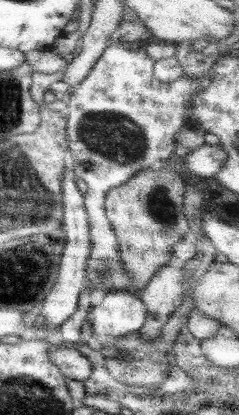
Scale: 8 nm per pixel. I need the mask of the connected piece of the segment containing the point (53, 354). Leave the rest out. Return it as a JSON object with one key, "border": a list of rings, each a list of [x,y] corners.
{"border":[[[61,345],[47,351],[47,358],[65,379],[84,382],[91,374],[89,361],[72,347]]]}

